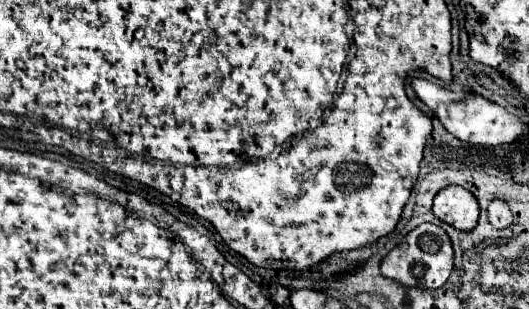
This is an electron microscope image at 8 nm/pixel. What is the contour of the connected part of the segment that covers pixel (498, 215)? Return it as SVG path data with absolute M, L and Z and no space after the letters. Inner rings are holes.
M491 201L489 203L489 223L495 227L495 229L505 229L511 225L513 221L513 213L509 211L509 205L503 203L503 201Z

